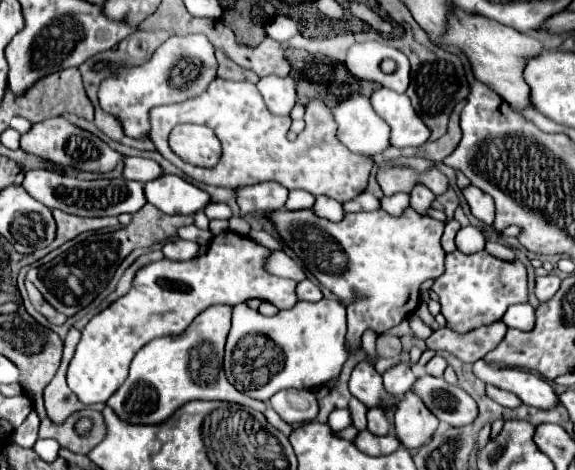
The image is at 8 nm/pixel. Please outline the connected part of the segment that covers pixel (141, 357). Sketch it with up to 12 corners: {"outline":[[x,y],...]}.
{"outline":[[231,307],[149,341],[107,405],[161,425],[195,399],[267,403],[223,373]]}

